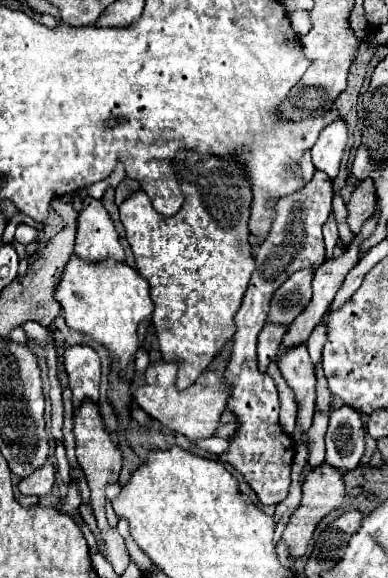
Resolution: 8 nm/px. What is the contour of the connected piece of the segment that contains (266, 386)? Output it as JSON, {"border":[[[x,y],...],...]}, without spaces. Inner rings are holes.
{"border":[[[316,170],[312,180],[304,188],[276,202],[276,216],[272,220],[272,228],[256,252],[256,270],[244,294],[242,306],[234,316],[236,334],[232,338],[232,354],[230,360],[226,362],[224,382],[230,394],[226,408],[232,410],[232,414],[236,416],[238,430],[234,432],[232,438],[228,438],[230,446],[226,452],[218,454],[218,458],[234,466],[246,478],[246,482],[258,494],[258,500],[264,506],[280,504],[288,496],[290,466],[296,454],[296,446],[294,440],[288,434],[284,434],[278,422],[278,412],[280,412],[278,390],[272,378],[258,370],[256,338],[266,322],[268,302],[274,290],[280,288],[280,284],[296,270],[318,268],[326,260],[322,226],[326,224],[330,214],[332,214],[332,180],[322,170]]]}

